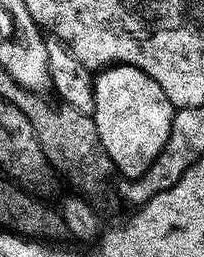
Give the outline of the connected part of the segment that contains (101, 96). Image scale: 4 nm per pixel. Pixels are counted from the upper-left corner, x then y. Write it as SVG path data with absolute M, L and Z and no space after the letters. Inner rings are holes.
M111 64L94 76L96 130L111 165L126 180L140 178L156 162L170 137L175 107L144 70L127 64Z

